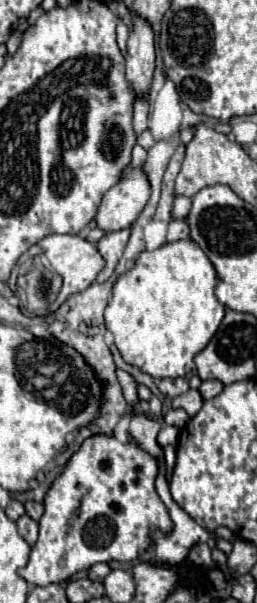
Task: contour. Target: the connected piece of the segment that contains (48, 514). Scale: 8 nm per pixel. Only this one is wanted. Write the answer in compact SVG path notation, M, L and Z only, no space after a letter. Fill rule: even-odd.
M106 435L86 439L44 499L40 537L30 551L28 565L20 569L22 579L32 587L42 587L62 583L72 573L90 569L94 563L132 561L142 555L150 547L150 531L170 531L172 527L154 489L156 475L158 461L140 447L122 445ZM76 503L80 515L76 515Z

